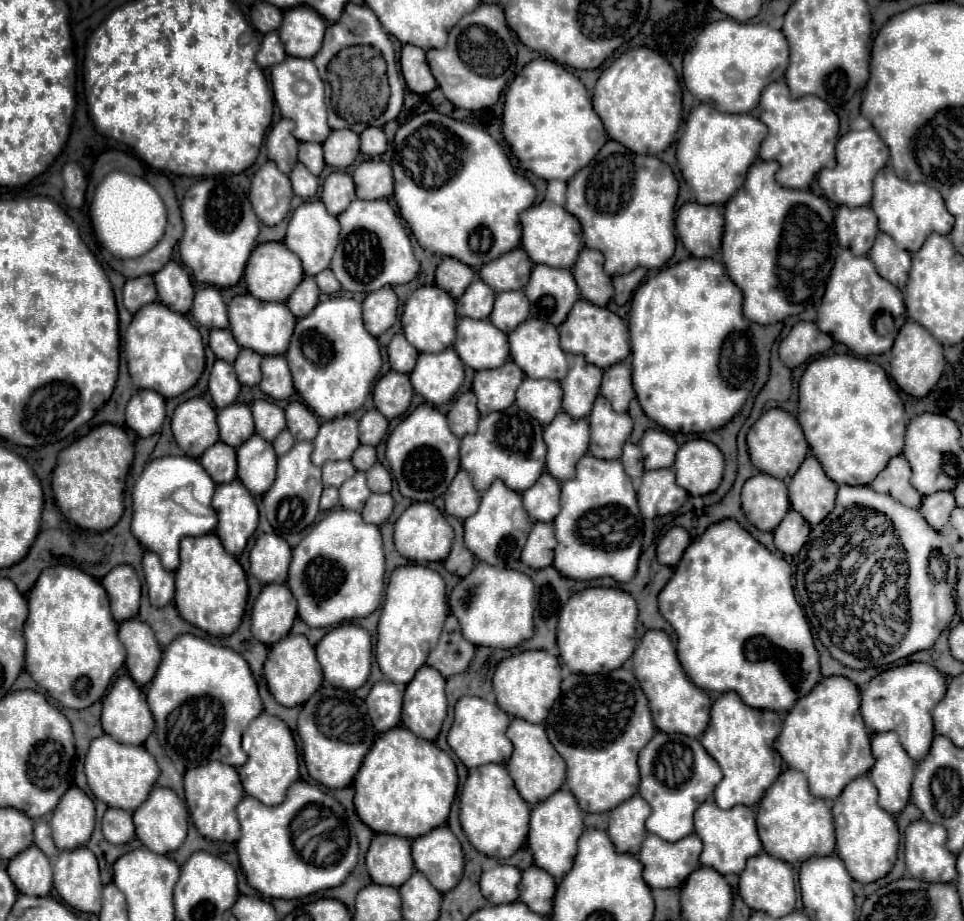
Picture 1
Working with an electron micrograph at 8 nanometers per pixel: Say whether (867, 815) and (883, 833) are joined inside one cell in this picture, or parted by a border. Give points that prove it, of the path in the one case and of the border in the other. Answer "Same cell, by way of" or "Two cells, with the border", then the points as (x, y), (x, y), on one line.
Same cell, by way of (870, 830)

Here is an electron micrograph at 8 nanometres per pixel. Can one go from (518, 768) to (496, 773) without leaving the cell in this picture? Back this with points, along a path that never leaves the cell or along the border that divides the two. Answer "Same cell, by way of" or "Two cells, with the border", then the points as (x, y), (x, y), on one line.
Two cells, with the border (506, 765), (508, 773), (514, 780), (515, 786), (517, 787), (517, 790), (519, 791), (521, 798), (523, 798), (525, 802), (528, 802), (531, 808)

